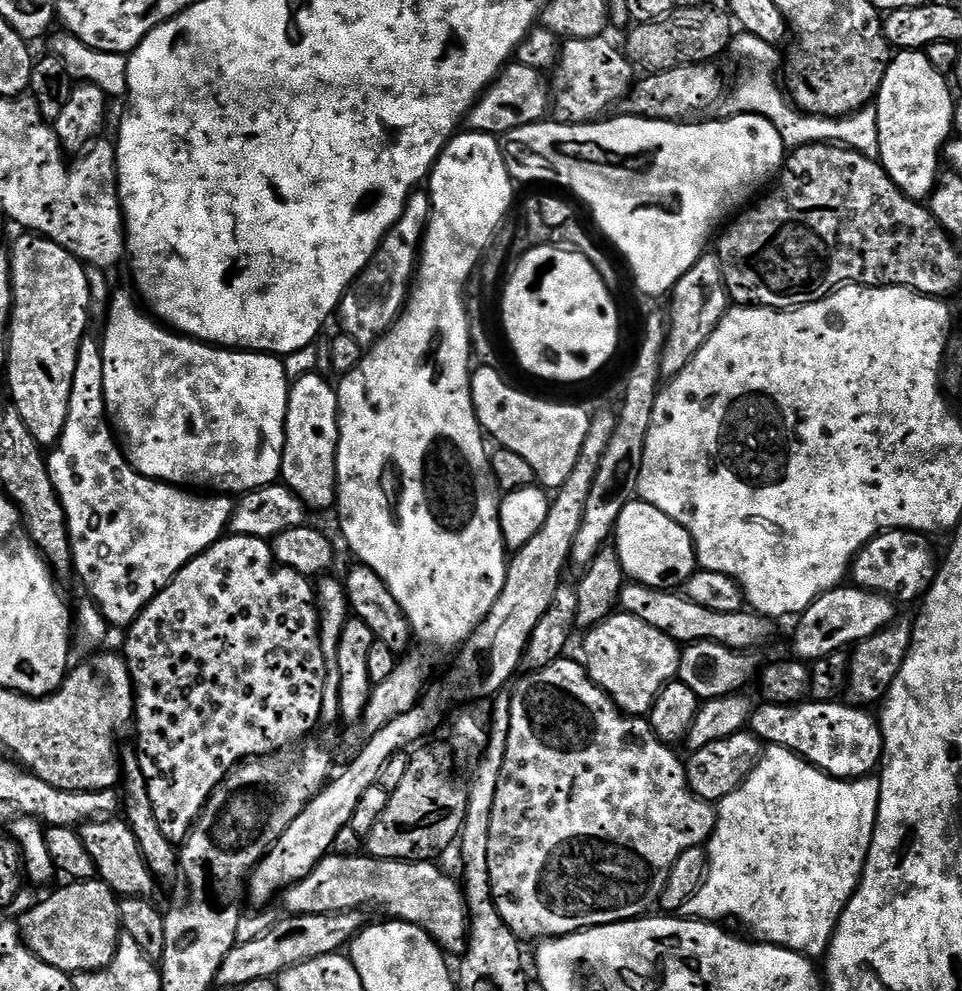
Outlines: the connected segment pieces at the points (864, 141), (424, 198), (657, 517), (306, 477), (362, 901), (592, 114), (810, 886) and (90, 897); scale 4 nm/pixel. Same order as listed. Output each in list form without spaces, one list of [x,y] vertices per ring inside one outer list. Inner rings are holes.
[[[740,30],[732,37],[730,45],[731,55],[745,60],[744,69],[736,80],[736,85],[731,85],[730,91],[722,101],[723,115],[725,117],[740,114],[754,114],[764,116],[774,122],[774,130],[782,134],[785,149],[801,148],[807,144],[838,144],[845,148],[853,148],[858,154],[879,157],[878,140],[878,114],[875,107],[860,108],[851,116],[811,116],[802,112],[786,95],[782,87],[782,52],[770,42],[762,42],[762,38],[754,38],[754,34]]]
[[[424,190],[411,192],[398,222],[384,235],[372,261],[361,270],[360,277],[345,290],[344,297],[340,299],[339,327],[361,346],[372,346],[387,336],[403,311],[417,278],[420,245],[424,242],[424,232],[432,213],[431,195]]]
[[[639,498],[627,503],[619,515],[614,533],[614,547],[619,554],[625,577],[648,588],[679,589],[698,568],[696,548],[689,532],[662,510]]]
[[[323,375],[298,376],[288,389],[288,413],[284,427],[283,483],[309,509],[331,509],[336,502],[336,451],[340,437],[340,411],[335,387]]]
[[[329,854],[320,861],[320,865],[309,876],[302,878],[298,883],[283,893],[282,901],[288,907],[289,913],[301,916],[302,914],[330,914],[331,912],[354,912],[368,910],[371,904],[377,904],[382,911],[393,920],[405,920],[430,934],[445,953],[463,953],[468,938],[468,907],[464,901],[464,889],[456,884],[436,862],[412,862],[406,860],[375,860],[373,856],[336,856]]]
[[[582,38],[564,40],[560,61],[550,73],[550,108],[561,124],[586,124],[605,115],[608,107],[628,95],[634,83],[634,69],[628,57],[608,38]]]
[[[768,746],[760,753],[760,761],[754,766],[751,774],[742,781],[734,794],[726,794],[715,805],[716,825],[709,838],[706,851],[708,853],[708,872],[704,876],[704,885],[681,906],[679,915],[694,920],[709,922],[724,922],[727,916],[736,920],[748,920],[748,924],[757,932],[759,939],[766,944],[777,944],[780,948],[789,948],[795,952],[813,954],[827,953],[830,939],[830,920],[828,924],[828,904],[843,906],[848,903],[856,887],[860,885],[860,875],[864,873],[864,863],[870,850],[870,842],[876,825],[876,815],[880,805],[880,781],[876,778],[861,778],[859,780],[835,780],[822,770],[818,770],[810,762],[803,760],[798,754],[786,750],[782,746]]]
[[[99,878],[65,885],[45,900],[37,899],[30,910],[19,913],[20,937],[39,960],[58,970],[69,974],[98,972],[111,962],[120,944],[120,900]]]

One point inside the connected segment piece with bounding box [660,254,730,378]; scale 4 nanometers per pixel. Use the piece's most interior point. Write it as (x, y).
(700, 300)

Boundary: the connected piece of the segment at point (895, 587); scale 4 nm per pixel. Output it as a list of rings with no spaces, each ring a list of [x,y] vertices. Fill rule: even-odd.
[[[881,532],[853,560],[851,579],[861,588],[868,588],[871,592],[883,592],[897,601],[919,601],[927,593],[938,571],[938,556],[936,560],[936,552],[928,540],[931,539],[922,532]]]

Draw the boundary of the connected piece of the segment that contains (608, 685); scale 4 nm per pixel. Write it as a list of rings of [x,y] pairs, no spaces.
[[[620,610],[606,617],[597,628],[587,629],[582,663],[588,677],[630,716],[647,717],[657,694],[674,679],[680,670],[681,645],[662,630],[646,626],[642,618],[634,618]]]

